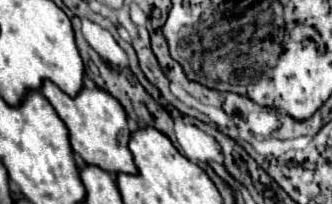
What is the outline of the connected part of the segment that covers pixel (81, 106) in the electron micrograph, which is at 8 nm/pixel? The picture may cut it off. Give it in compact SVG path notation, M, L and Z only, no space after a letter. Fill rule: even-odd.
M44 81L42 95L50 101L60 119L66 123L74 153L78 153L88 165L96 165L108 173L138 173L132 161L132 153L128 149L130 129L126 121L126 111L118 103L118 99L102 89L82 89L78 97L70 97L60 91L52 81Z

